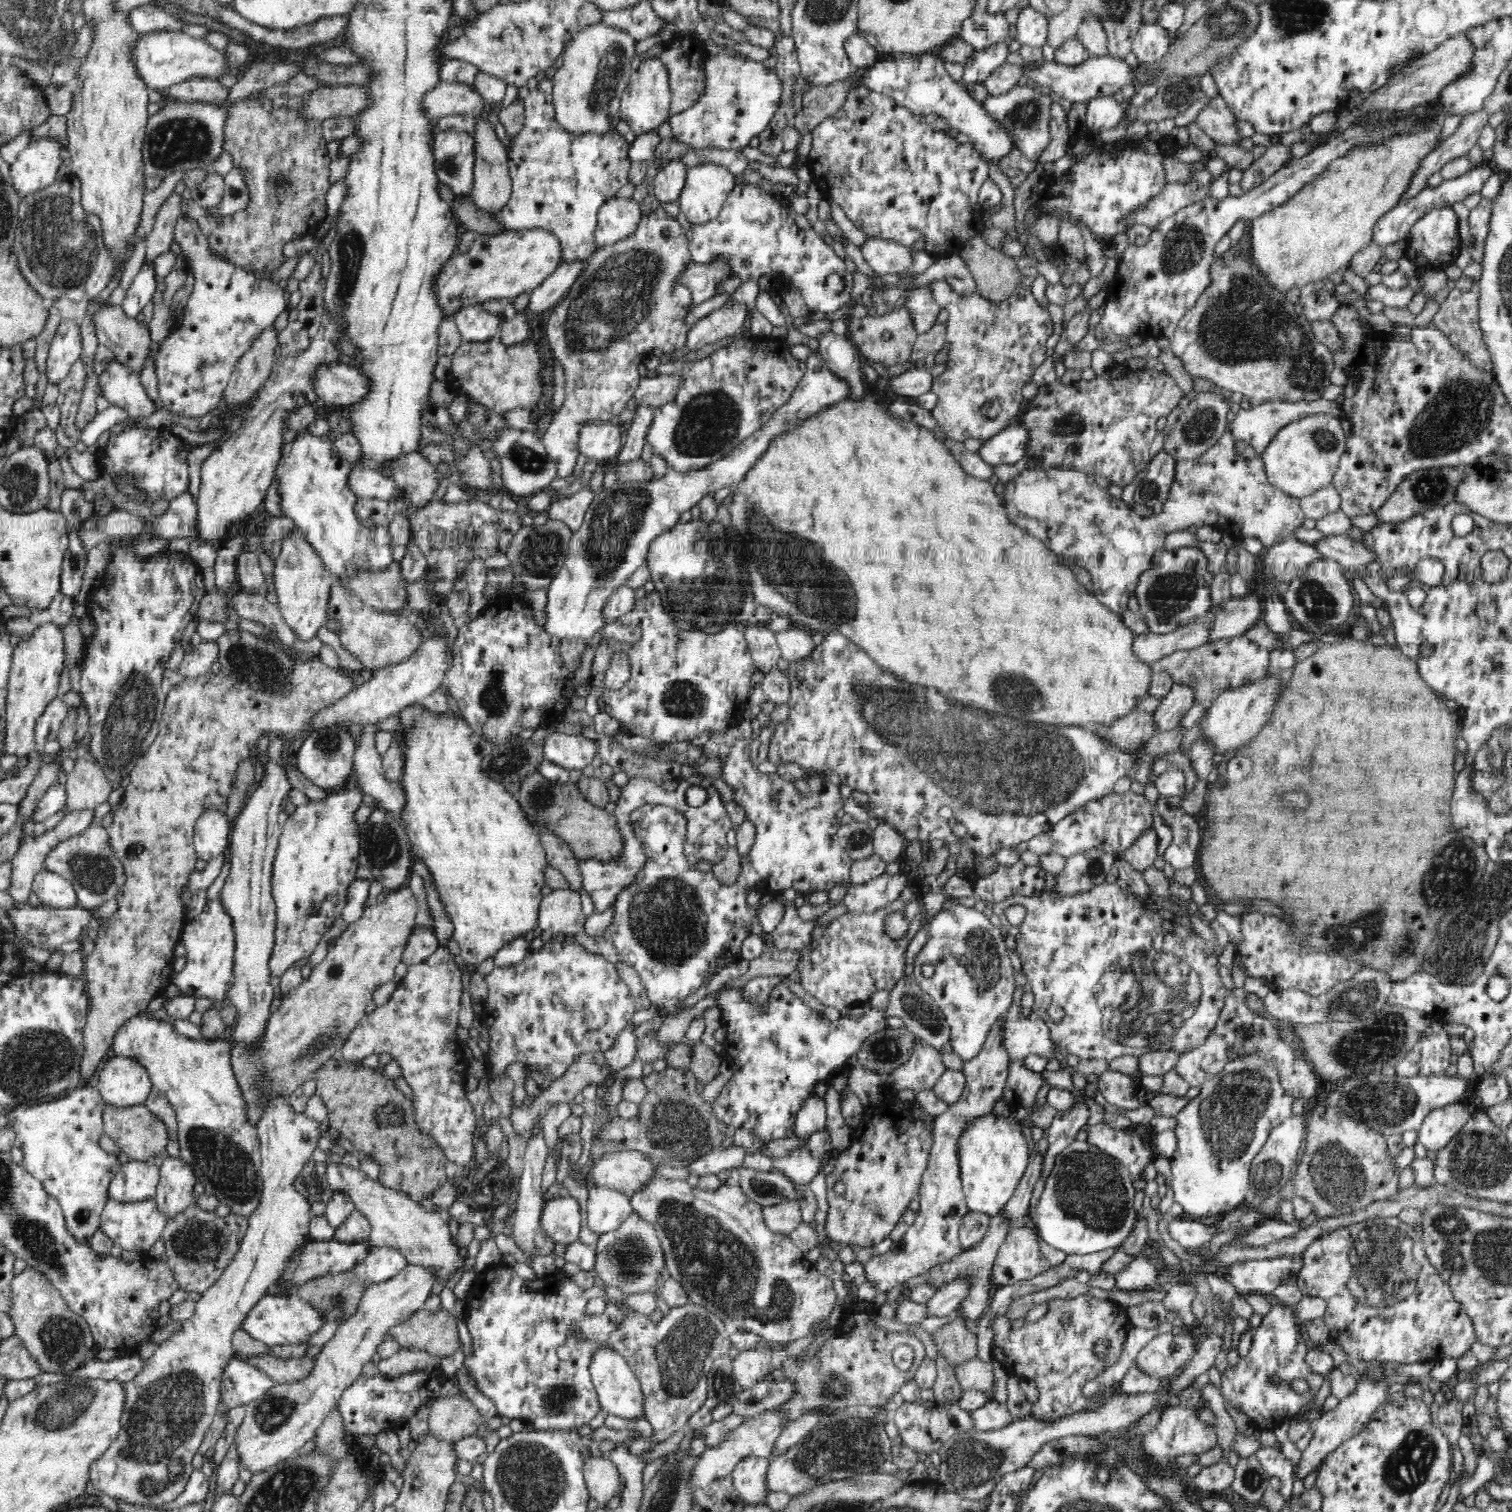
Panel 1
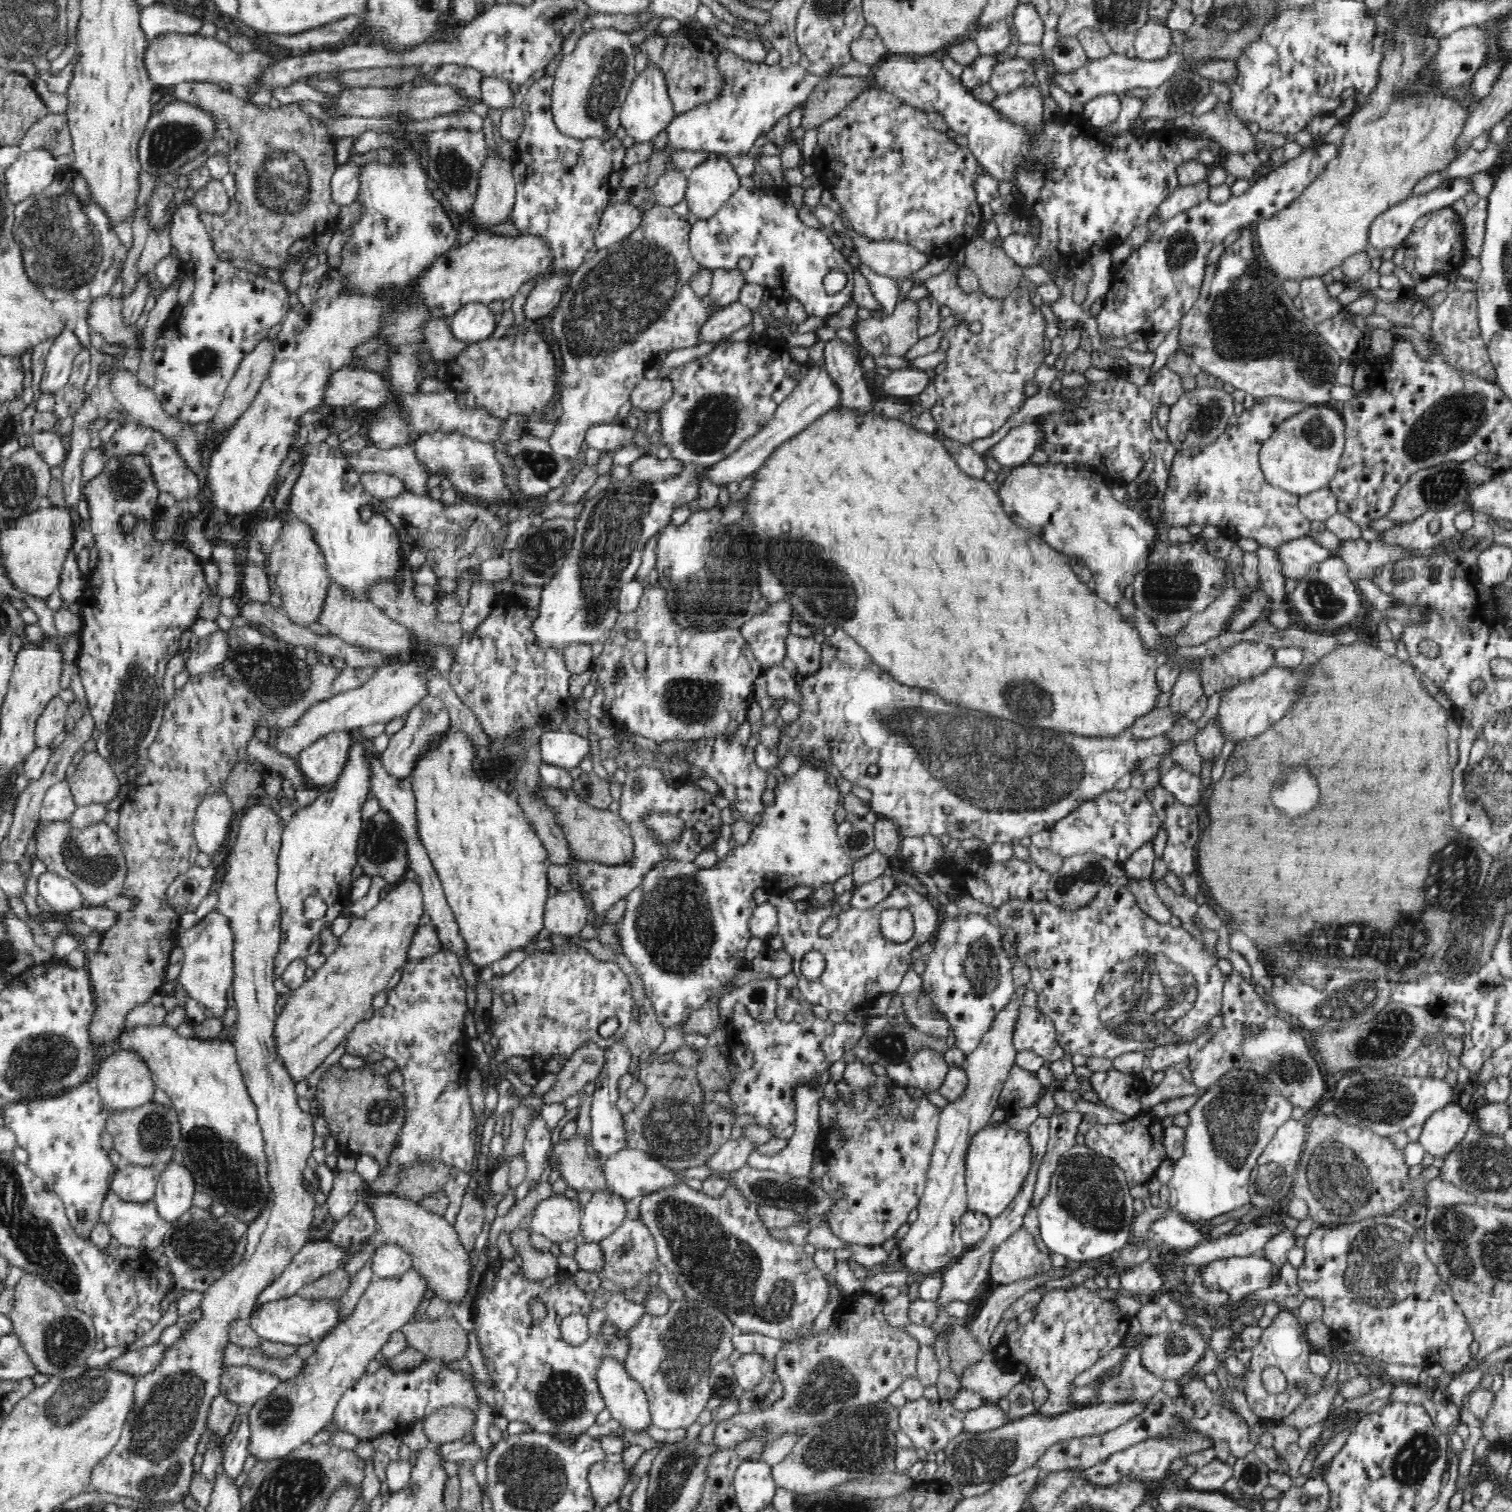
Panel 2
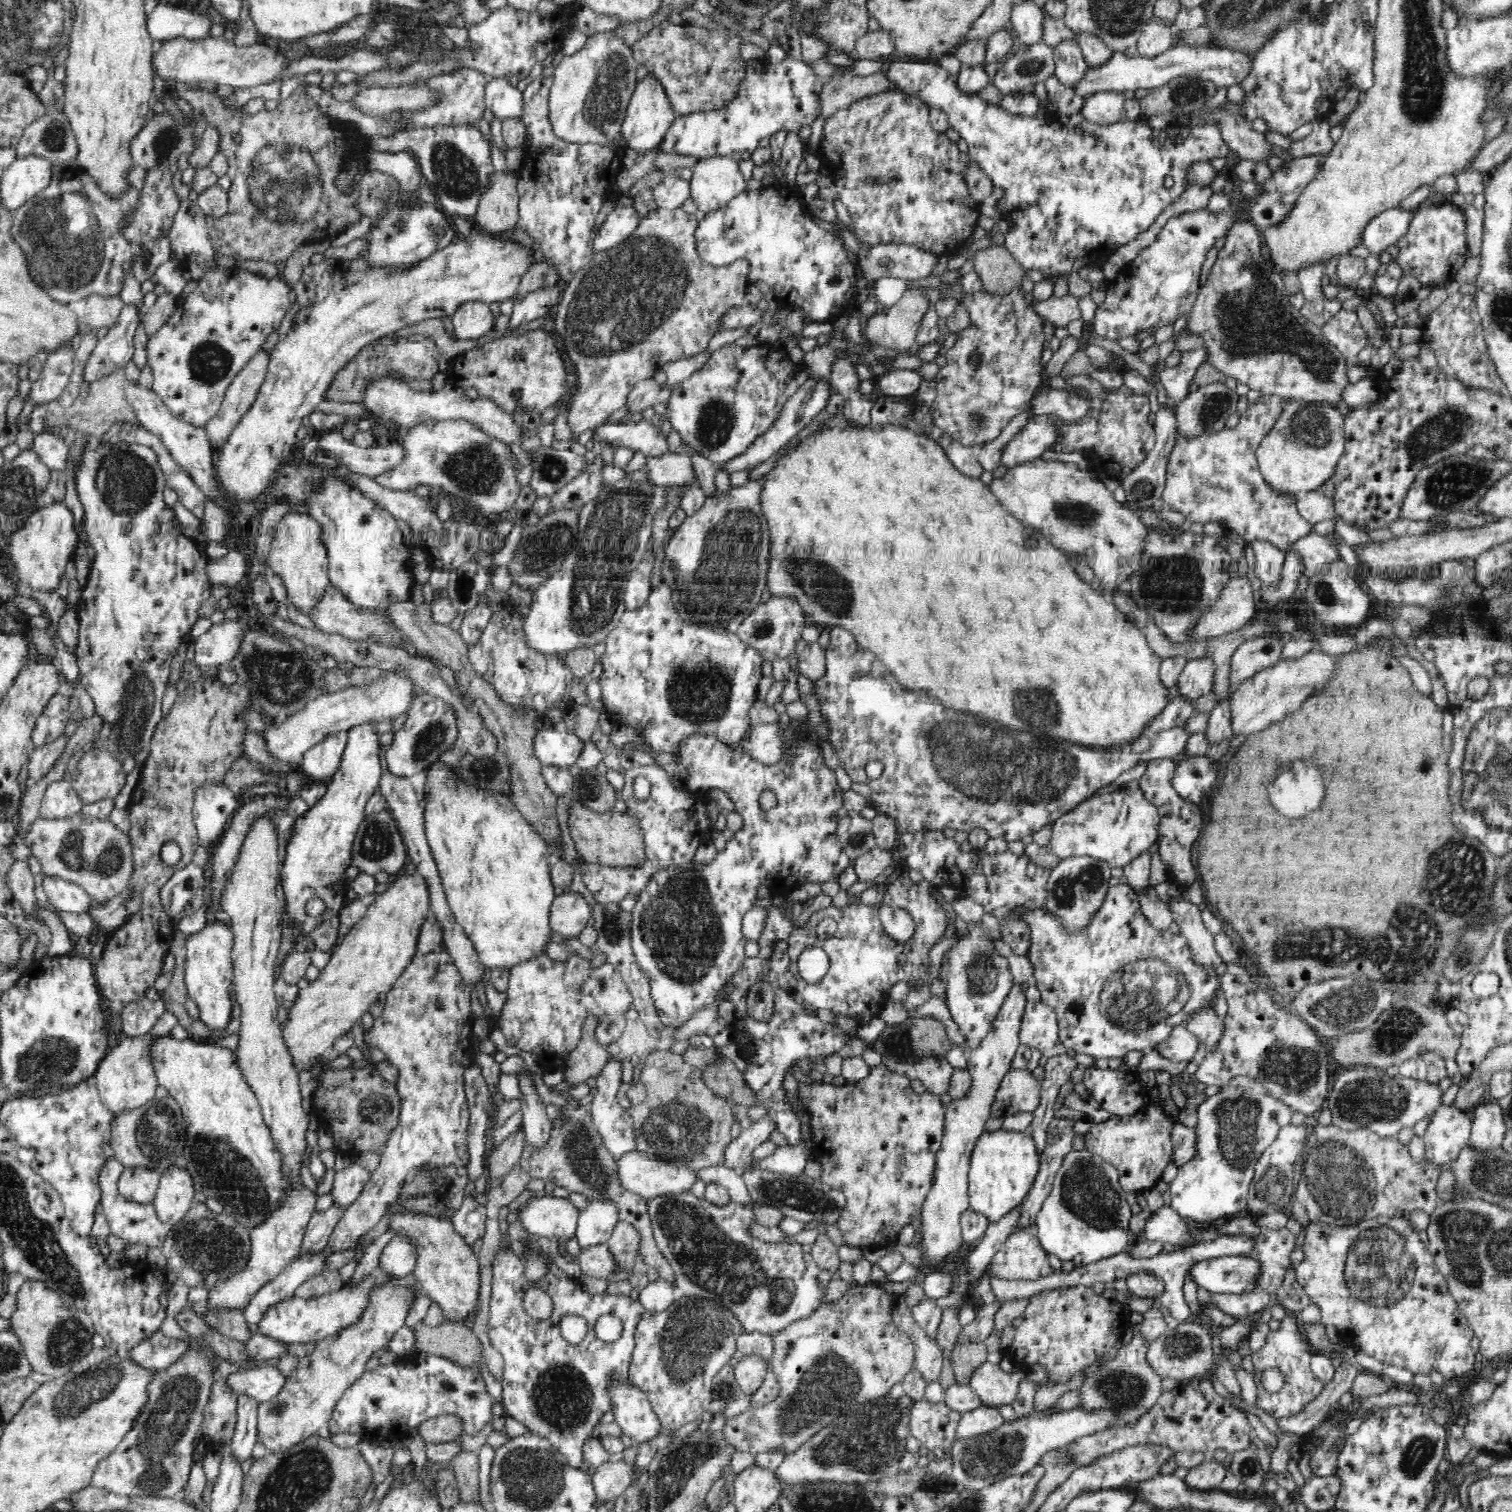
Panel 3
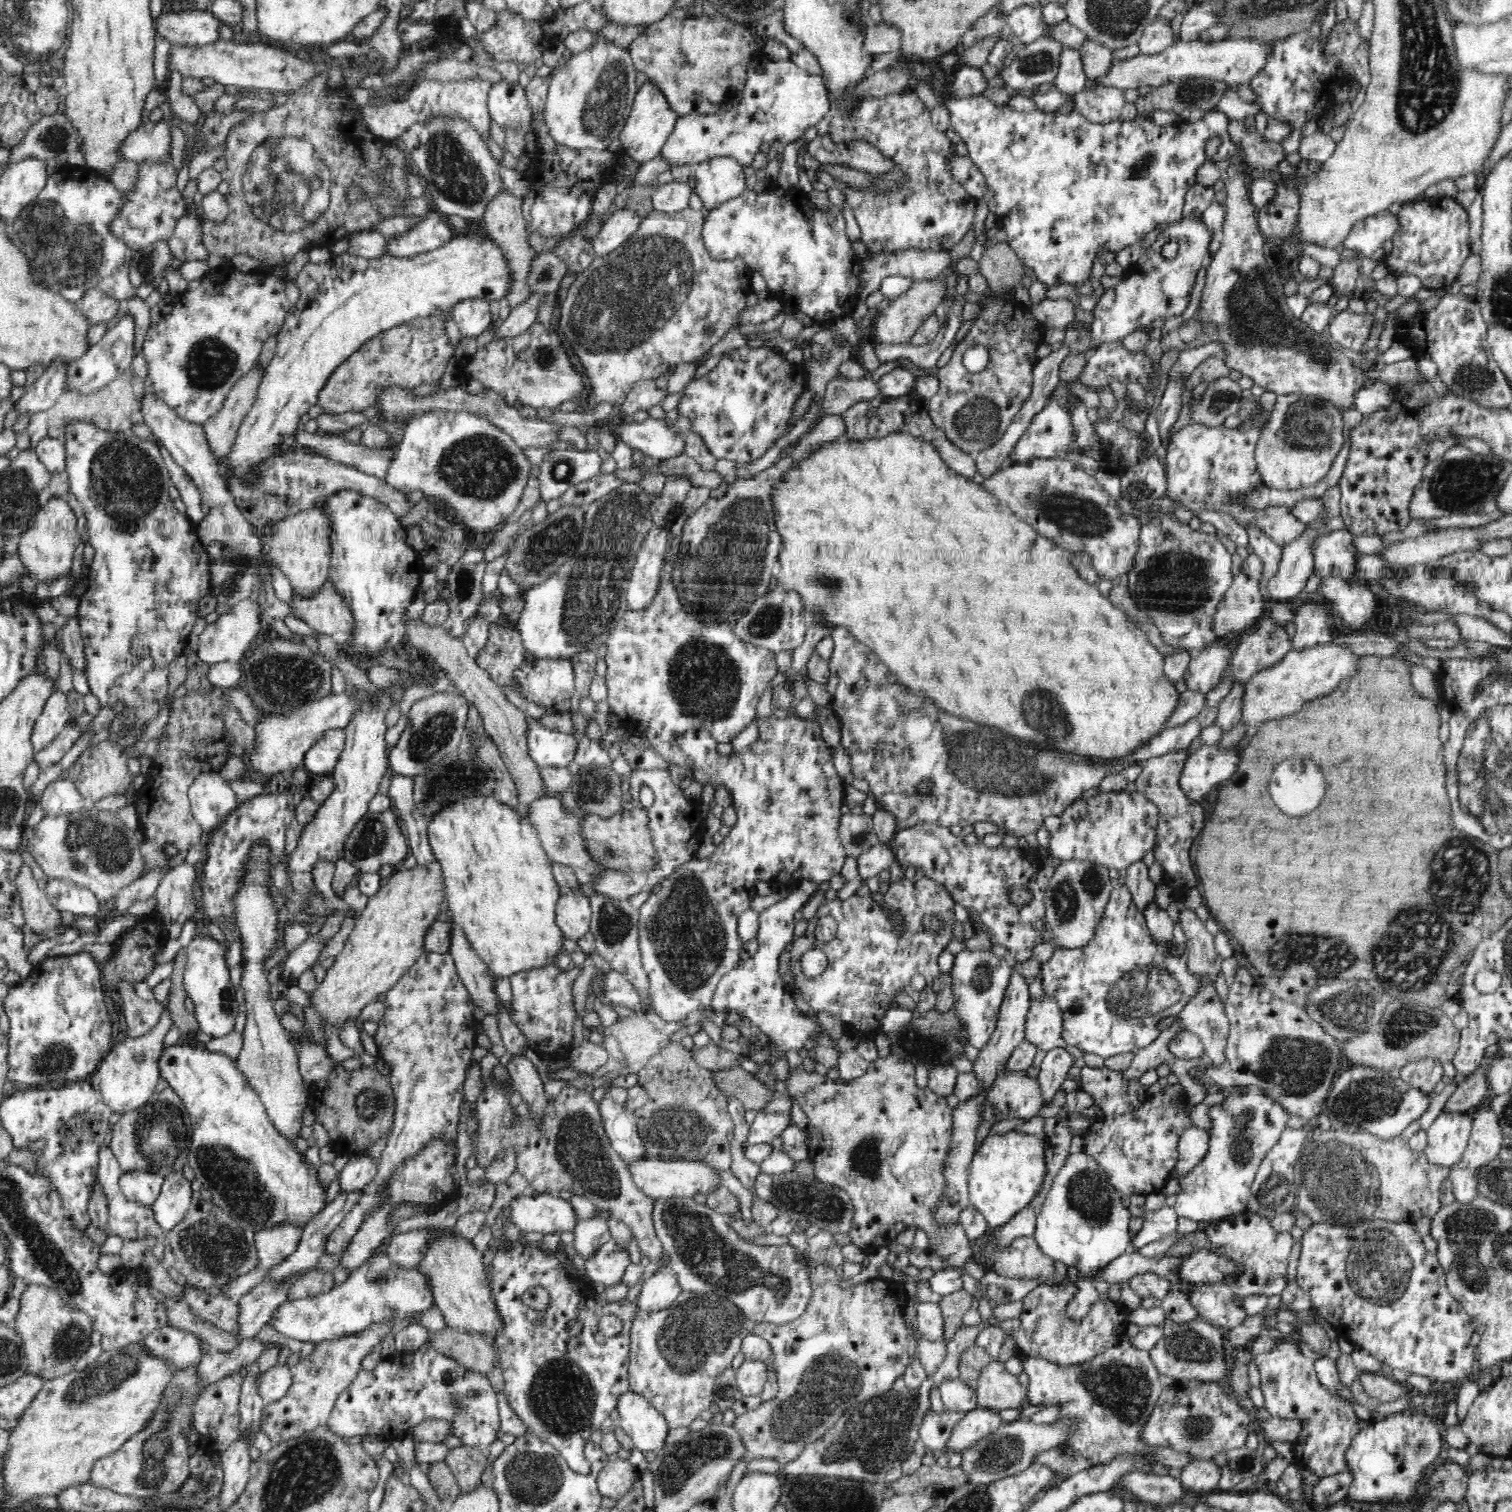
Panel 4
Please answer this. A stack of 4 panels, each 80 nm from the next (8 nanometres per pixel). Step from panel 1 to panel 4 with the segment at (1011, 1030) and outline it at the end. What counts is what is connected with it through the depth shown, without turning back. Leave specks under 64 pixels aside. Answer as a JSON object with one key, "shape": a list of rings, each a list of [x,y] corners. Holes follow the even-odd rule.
{"shape":[[[1044,995],[1041,1000],[1031,1001],[1030,1010],[1028,1012],[1028,1018],[1026,1018],[1026,1030],[1025,1038],[1037,1048],[1044,1050],[1045,1052],[1052,1047],[1060,1046],[1066,1048],[1067,1042],[1062,1036],[1063,1032],[1063,1020],[1064,1013],[1062,1013],[1062,1007],[1058,1003],[1058,999],[1054,996]]]}

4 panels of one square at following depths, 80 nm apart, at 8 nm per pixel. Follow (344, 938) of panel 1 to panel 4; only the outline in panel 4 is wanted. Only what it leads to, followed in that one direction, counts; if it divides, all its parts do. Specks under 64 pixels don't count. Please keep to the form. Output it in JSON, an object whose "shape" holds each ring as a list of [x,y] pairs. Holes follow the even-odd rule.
{"shape":[[[435,857],[428,864],[417,862],[410,870],[390,875],[378,893],[369,898],[366,909],[359,913],[354,930],[336,956],[336,963],[326,970],[325,978],[310,995],[310,1005],[303,1008],[303,1025],[311,1039],[306,1036],[300,1039],[322,1042],[326,1024],[342,1029],[348,1017],[356,1019],[366,1004],[395,986],[425,953],[424,938],[446,907],[445,879],[441,863]]]}

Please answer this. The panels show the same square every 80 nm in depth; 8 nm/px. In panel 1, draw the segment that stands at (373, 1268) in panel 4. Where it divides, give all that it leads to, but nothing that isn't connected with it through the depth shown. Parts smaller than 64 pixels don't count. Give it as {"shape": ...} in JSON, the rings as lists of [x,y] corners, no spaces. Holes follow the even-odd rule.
{"shape":[[[267,1294],[254,1306],[243,1323],[244,1329],[258,1341],[268,1347],[276,1345],[304,1345],[308,1340],[320,1332],[320,1328],[327,1324],[326,1313],[322,1313],[317,1307],[301,1299],[298,1294],[290,1294],[284,1297],[272,1297]]]}

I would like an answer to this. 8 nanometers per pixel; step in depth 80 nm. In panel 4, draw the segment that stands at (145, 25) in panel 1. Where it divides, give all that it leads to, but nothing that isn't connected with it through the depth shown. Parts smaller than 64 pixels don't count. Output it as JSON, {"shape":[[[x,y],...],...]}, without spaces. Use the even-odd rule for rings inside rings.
{"shape":[[[212,12],[162,14],[158,30],[172,42],[204,48],[220,40],[220,20]]]}

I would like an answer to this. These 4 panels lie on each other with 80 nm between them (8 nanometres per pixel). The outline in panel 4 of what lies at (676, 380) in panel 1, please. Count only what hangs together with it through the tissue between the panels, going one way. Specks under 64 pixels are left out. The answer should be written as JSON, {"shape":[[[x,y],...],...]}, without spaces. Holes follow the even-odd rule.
{"shape":[[[642,381],[626,394],[624,402],[620,404],[620,415],[624,419],[630,419],[632,416],[642,411],[649,411],[649,409],[662,403],[666,398],[667,392],[660,390],[655,381]]]}

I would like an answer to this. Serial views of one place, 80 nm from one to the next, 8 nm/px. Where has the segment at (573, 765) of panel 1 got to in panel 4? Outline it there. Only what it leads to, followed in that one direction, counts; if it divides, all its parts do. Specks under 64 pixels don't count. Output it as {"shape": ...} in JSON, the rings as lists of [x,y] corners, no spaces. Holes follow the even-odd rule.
{"shape":[[[525,716],[527,756],[540,769],[547,766],[565,766],[573,760],[577,742],[572,734],[548,728],[539,718]]]}

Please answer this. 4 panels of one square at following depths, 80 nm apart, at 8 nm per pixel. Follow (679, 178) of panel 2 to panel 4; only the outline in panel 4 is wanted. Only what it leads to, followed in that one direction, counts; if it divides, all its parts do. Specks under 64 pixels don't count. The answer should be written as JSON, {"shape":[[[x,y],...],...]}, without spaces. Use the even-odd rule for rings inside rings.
{"shape":[[[672,181],[666,184],[658,185],[658,188],[652,192],[650,202],[653,210],[658,213],[677,213],[678,211],[688,209],[688,200],[693,189],[688,183]]]}

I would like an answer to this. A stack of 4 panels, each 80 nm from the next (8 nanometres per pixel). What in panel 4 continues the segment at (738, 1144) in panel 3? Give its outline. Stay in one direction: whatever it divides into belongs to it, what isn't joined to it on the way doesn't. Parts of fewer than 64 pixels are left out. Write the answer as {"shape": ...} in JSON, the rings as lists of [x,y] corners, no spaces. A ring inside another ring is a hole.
{"shape":[[[759,1112],[748,1133],[748,1138],[743,1145],[770,1144],[774,1138],[784,1135],[784,1132],[795,1125],[794,1116],[789,1112]]]}

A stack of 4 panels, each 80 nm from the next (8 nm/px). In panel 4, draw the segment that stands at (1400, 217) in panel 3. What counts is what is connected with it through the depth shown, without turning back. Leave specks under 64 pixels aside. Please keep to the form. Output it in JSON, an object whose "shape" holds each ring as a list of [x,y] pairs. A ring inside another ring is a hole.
{"shape":[[[1382,211],[1358,219],[1343,240],[1343,246],[1350,250],[1358,250],[1362,257],[1378,262],[1384,256],[1384,245],[1397,229],[1397,220],[1390,211]]]}

